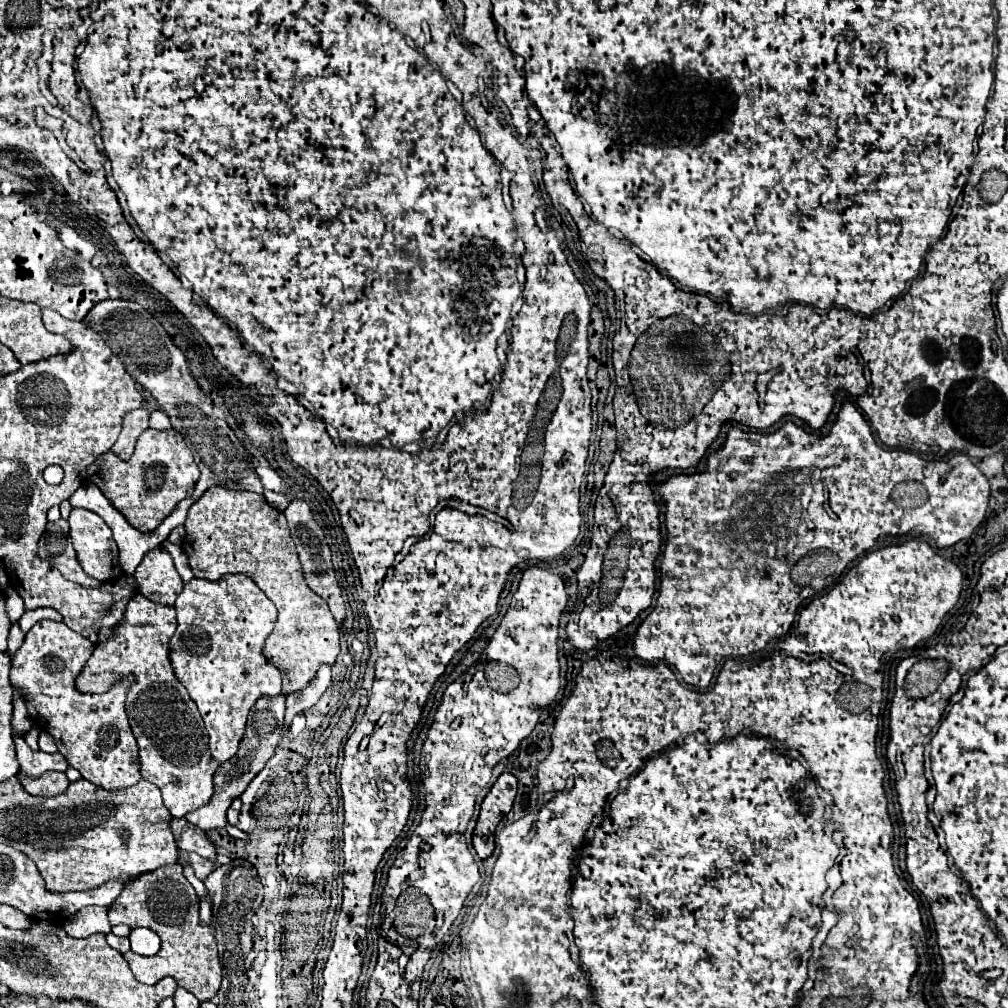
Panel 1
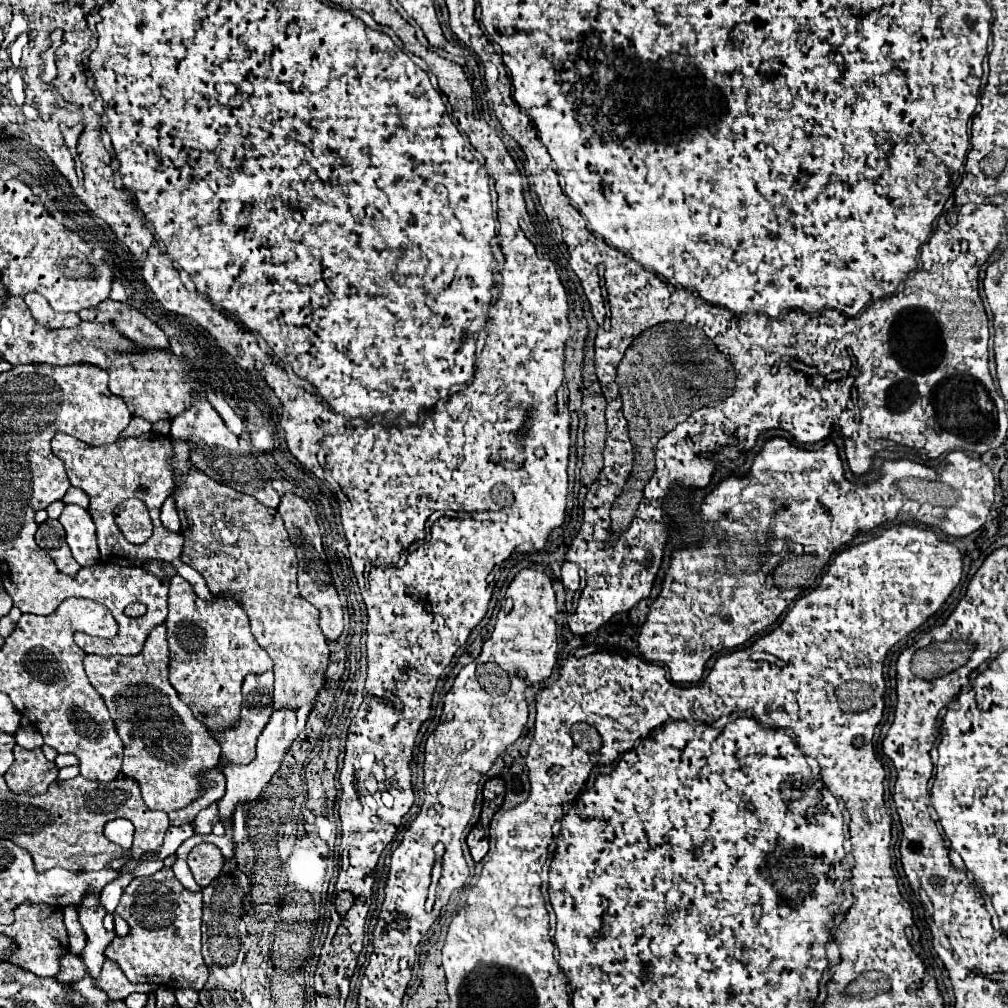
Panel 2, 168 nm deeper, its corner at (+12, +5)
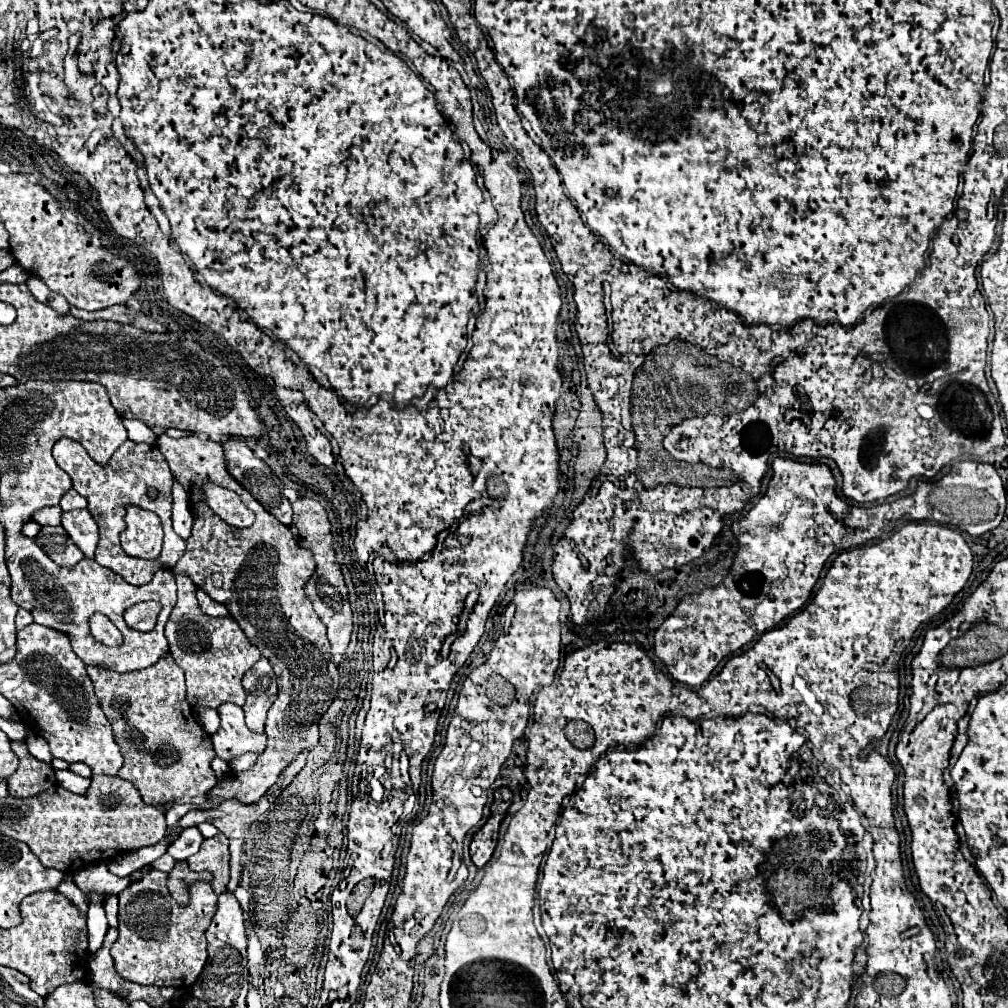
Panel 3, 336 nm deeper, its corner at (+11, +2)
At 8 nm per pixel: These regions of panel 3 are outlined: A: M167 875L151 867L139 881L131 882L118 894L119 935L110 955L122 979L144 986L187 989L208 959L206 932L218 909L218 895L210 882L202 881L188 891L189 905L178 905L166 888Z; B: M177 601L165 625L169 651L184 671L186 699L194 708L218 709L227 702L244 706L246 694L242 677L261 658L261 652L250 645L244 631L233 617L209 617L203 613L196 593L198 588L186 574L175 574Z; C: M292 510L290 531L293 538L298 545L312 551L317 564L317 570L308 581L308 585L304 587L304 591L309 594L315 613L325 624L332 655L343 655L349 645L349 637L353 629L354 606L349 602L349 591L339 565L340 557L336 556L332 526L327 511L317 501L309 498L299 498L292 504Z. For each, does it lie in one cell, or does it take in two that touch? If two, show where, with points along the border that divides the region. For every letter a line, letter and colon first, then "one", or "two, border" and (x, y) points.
A: one
B: one
C: one

